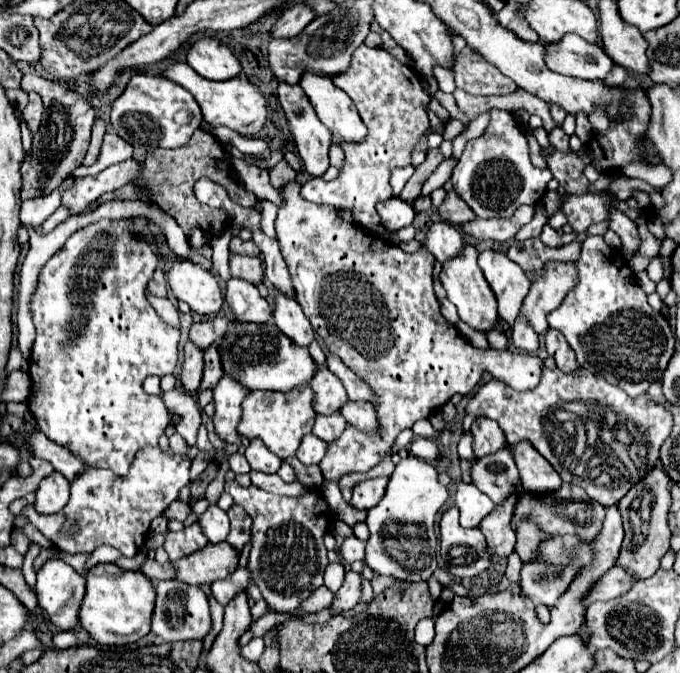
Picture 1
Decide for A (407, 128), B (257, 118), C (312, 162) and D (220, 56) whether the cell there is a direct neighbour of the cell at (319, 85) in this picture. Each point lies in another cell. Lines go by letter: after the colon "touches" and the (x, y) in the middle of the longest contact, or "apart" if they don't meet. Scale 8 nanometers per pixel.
A: touches (357, 110)
B: apart
C: touches (316, 113)
D: apart

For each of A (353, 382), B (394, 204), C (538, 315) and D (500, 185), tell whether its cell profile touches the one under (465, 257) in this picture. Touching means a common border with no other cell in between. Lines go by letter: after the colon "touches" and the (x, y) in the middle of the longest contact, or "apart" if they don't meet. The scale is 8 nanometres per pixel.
A: apart
B: apart
C: apart
D: apart

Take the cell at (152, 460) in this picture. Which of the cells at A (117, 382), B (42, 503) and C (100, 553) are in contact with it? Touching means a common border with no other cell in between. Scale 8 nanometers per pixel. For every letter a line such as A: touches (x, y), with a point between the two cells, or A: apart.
A: touches (130, 464)
B: touches (57, 511)
C: touches (107, 545)

